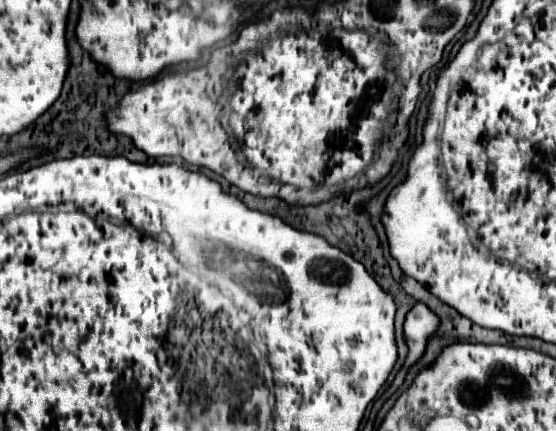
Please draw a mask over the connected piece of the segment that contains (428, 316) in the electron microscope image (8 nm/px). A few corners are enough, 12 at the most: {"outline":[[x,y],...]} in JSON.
{"outline":[[426,304],[408,312],[410,352],[390,387],[403,385],[408,368],[424,356],[440,320]]}

